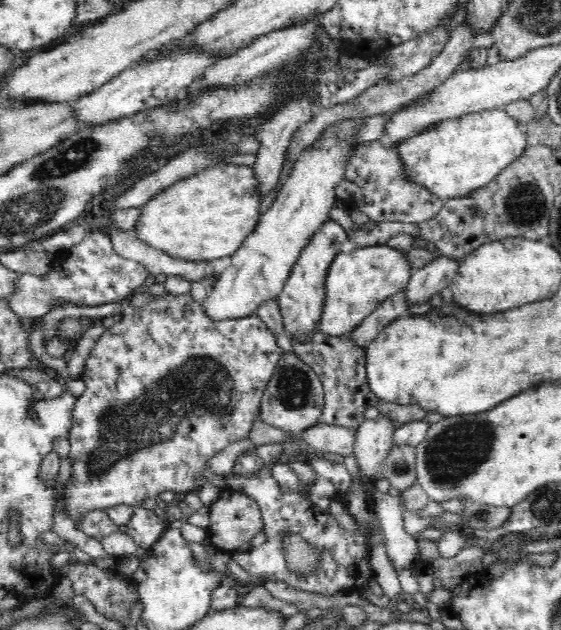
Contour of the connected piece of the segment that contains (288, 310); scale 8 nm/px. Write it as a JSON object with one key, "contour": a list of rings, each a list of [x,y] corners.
{"contour":[[[330,219],[313,234],[309,244],[301,252],[299,260],[295,262],[291,276],[279,297],[276,298],[282,316],[282,325],[292,340],[309,344],[313,340],[313,334],[318,331],[317,326],[321,322],[321,314],[327,300],[327,279],[325,278],[333,260],[341,253],[341,246],[347,242],[347,237],[343,226]]]}

